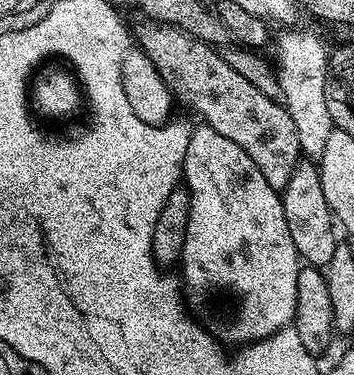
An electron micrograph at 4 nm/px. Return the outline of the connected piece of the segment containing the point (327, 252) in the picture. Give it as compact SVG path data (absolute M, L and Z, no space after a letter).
M304 158L297 163L290 174L288 184L282 189L284 213L288 219L288 229L301 261L312 266L327 266L330 258L334 258L334 250L338 243L336 224L332 208L326 202L326 194L322 194L320 173L311 159Z

